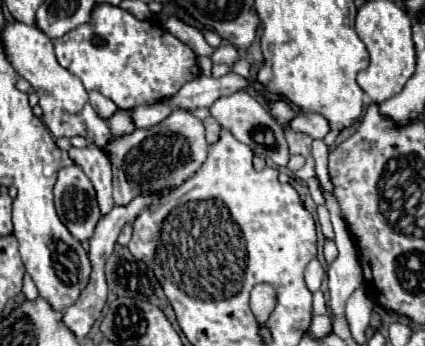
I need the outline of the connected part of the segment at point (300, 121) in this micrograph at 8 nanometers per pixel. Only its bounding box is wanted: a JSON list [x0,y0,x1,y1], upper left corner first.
[291,113,329,139]

